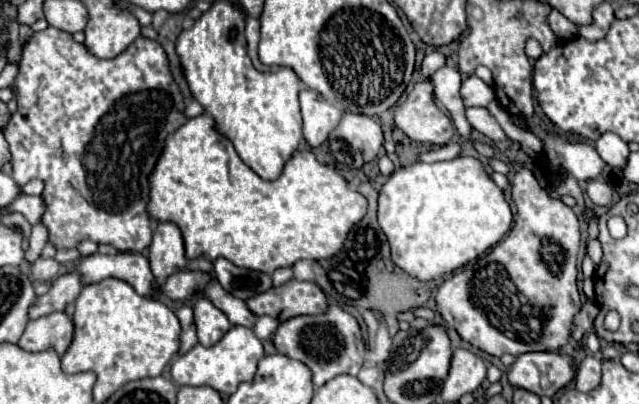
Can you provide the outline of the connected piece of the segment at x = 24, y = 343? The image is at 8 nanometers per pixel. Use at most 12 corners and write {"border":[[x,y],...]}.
{"border":[[65,311],[31,319],[17,345],[63,355],[75,335]]}

